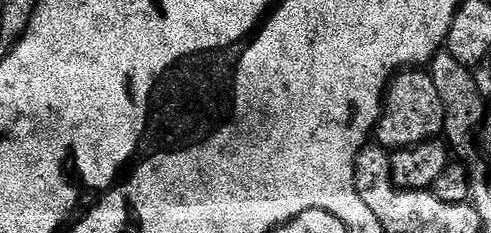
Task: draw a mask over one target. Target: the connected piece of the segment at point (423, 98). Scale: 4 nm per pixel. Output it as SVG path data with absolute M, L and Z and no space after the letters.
M409 69L399 72L396 78L388 84L380 121L374 132L375 142L389 153L405 151L407 147L429 143L431 139L437 138L443 130L444 106L442 105L442 97L438 97L438 88L434 86L431 74L424 69Z

